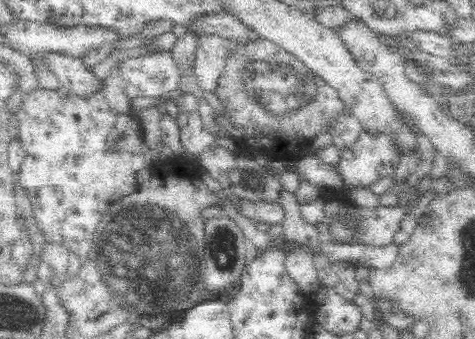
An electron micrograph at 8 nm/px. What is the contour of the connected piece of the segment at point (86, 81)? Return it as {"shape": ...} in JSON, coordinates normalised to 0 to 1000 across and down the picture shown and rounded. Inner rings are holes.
{"shape":[[[122,156],[86,165],[93,192],[120,227],[126,263],[168,289],[187,289],[221,265],[223,239],[213,242],[192,201],[175,189],[173,171]]]}

